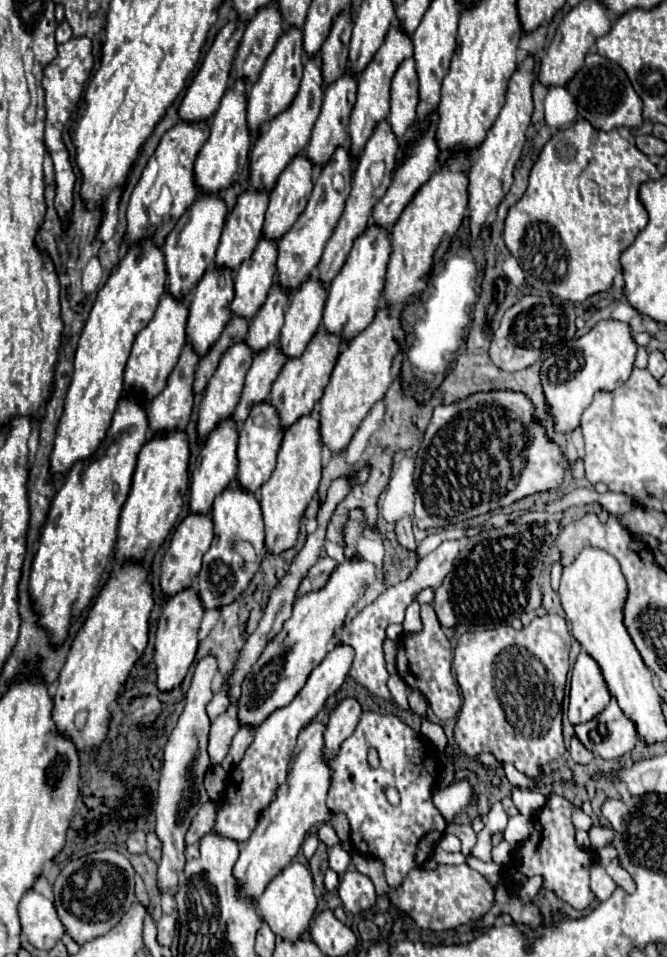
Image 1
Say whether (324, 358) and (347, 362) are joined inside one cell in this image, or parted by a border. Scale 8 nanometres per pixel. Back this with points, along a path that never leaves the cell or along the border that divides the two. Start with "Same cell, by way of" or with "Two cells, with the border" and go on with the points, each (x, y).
Two cells, with the border (316, 413), (326, 385), (330, 382), (332, 371), (342, 347)

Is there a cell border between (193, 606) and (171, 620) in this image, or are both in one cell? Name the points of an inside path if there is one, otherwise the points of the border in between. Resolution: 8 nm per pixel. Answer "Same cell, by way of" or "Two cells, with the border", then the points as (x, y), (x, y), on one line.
Same cell, by way of (182, 615)

